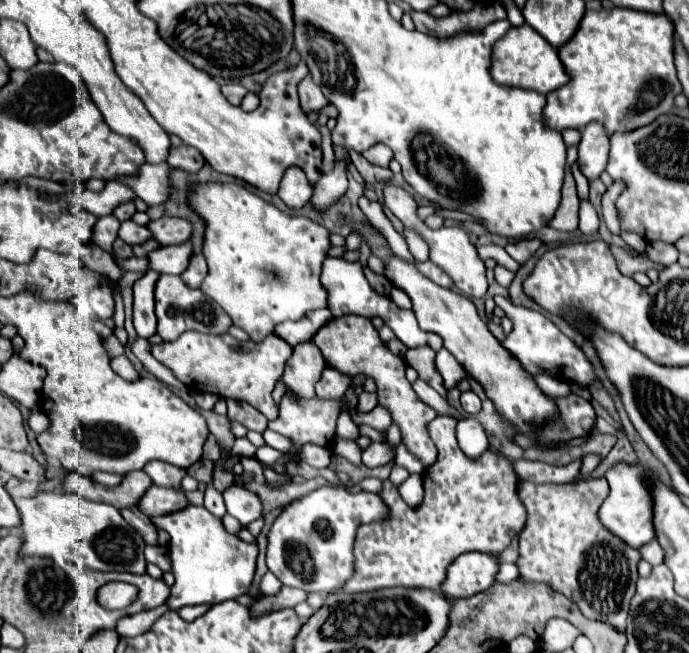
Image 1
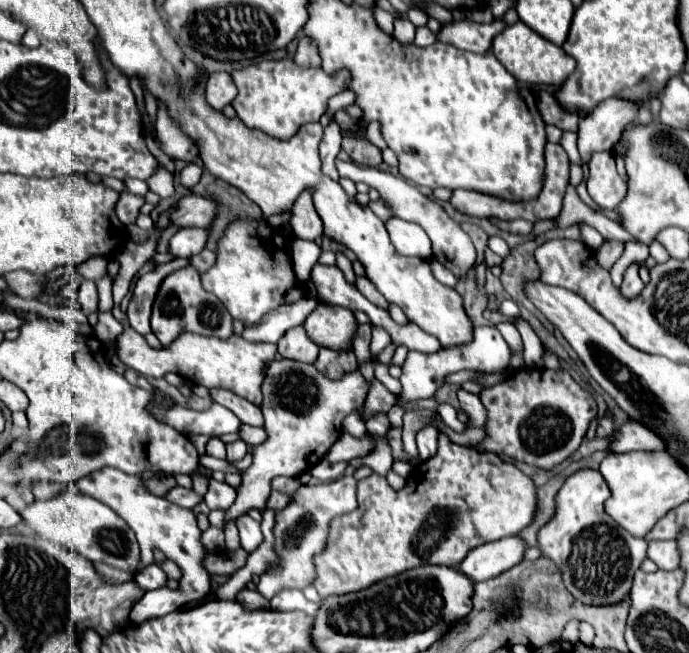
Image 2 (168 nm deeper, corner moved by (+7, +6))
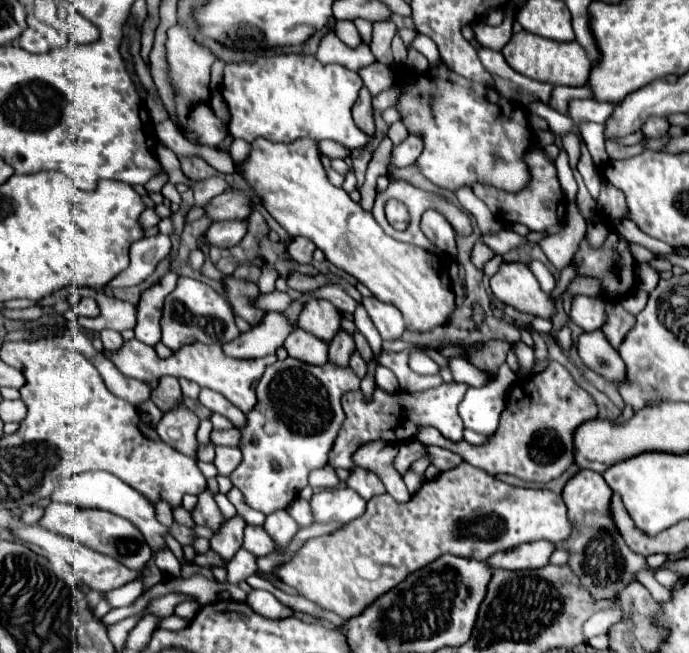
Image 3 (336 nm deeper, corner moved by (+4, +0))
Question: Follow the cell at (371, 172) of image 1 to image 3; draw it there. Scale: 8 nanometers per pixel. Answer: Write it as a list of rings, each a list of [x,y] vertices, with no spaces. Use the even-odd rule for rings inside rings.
[[[363,86],[359,92],[359,98],[353,106],[353,120],[355,124],[369,136],[375,134],[375,122],[373,122],[373,108],[371,108],[371,94],[369,90]]]

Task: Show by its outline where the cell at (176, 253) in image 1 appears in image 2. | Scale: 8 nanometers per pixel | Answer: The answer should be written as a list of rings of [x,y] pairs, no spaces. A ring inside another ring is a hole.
[[[182,228],[172,236],[168,252],[174,258],[192,258],[200,254],[200,250],[206,244],[206,238],[208,238],[206,228]]]

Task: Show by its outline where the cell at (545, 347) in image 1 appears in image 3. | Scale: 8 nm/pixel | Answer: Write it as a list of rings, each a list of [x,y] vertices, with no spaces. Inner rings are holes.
[[[411,352],[409,354],[409,368],[417,374],[437,374],[439,366],[427,358],[423,352]]]

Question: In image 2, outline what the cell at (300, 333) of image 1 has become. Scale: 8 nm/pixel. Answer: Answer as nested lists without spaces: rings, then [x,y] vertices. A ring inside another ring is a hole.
[[[304,298],[292,304],[284,304],[278,310],[272,310],[270,314],[266,314],[266,318],[262,318],[260,324],[250,326],[242,332],[242,338],[250,340],[250,342],[272,342],[276,344],[290,328],[302,326],[304,320],[308,318],[308,314],[316,308],[316,300],[314,298]]]

